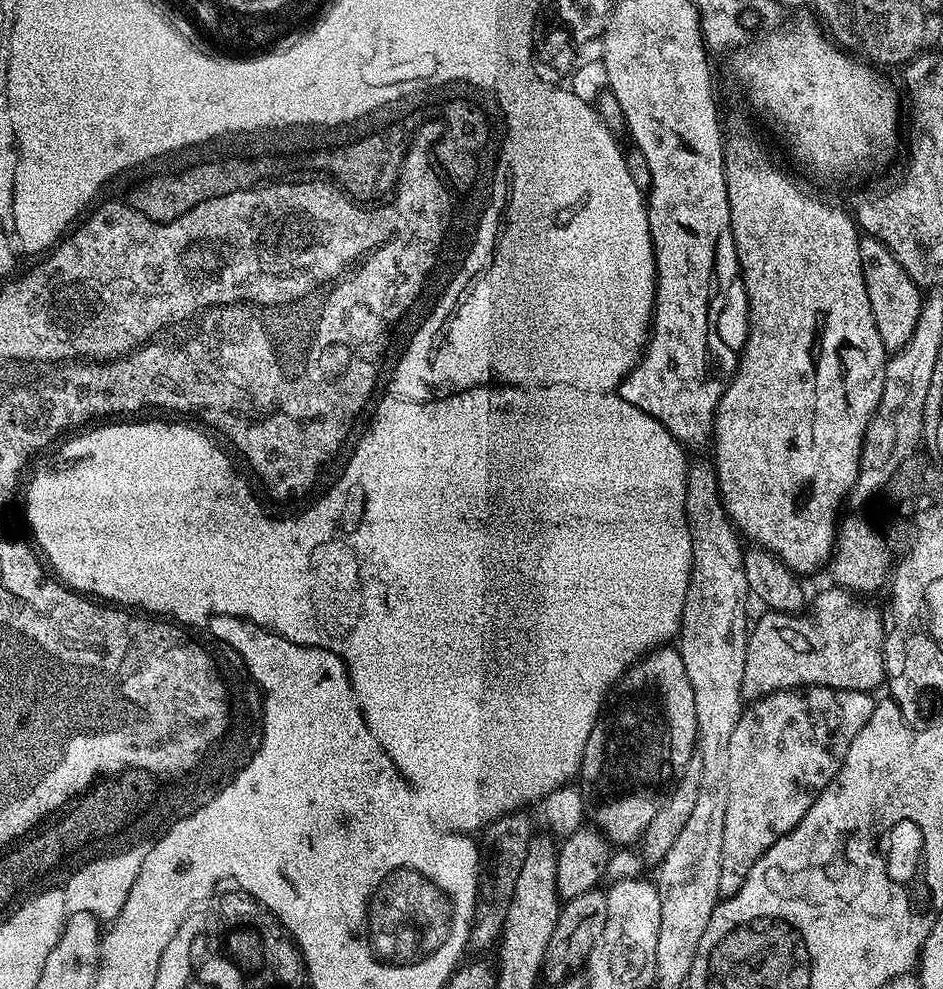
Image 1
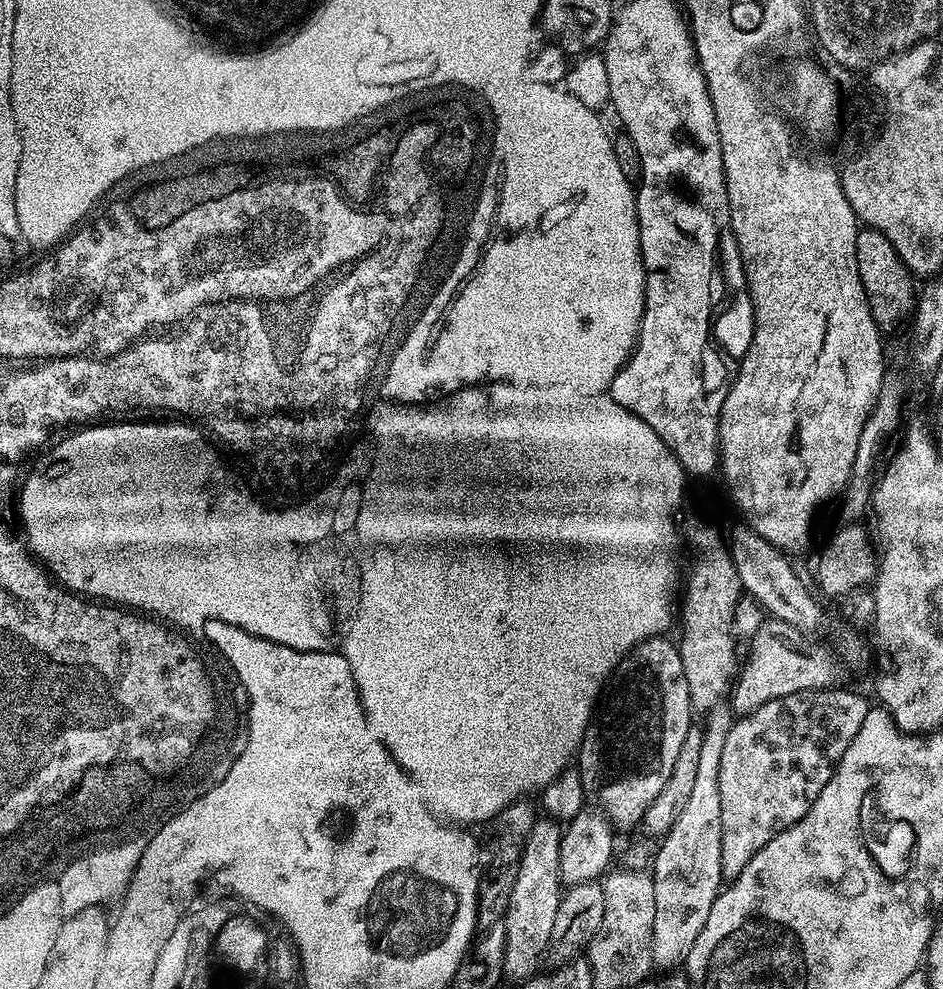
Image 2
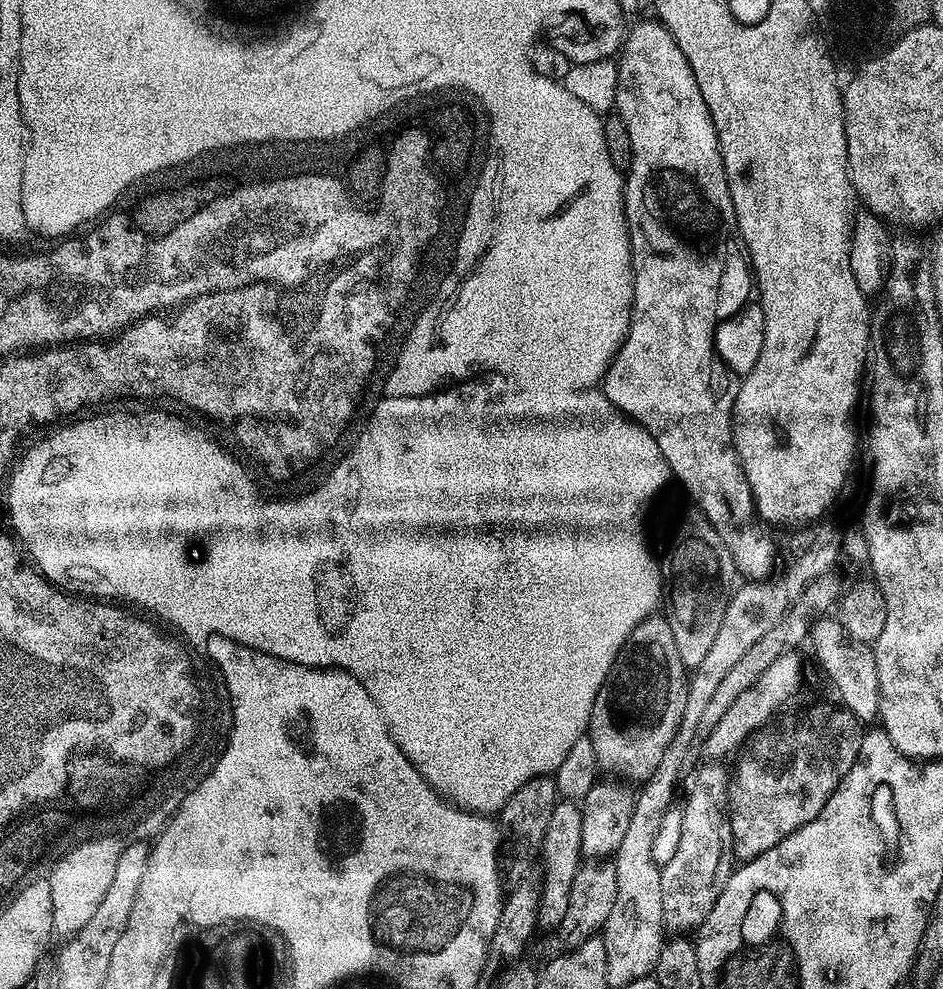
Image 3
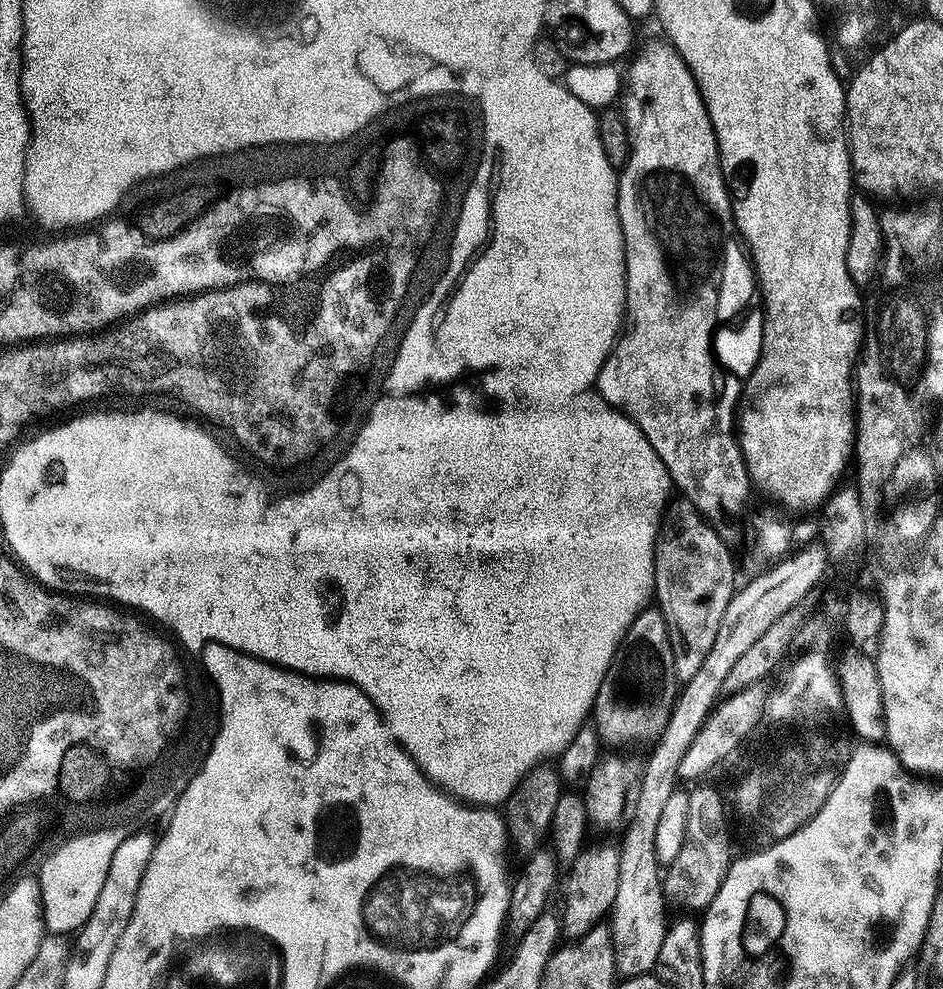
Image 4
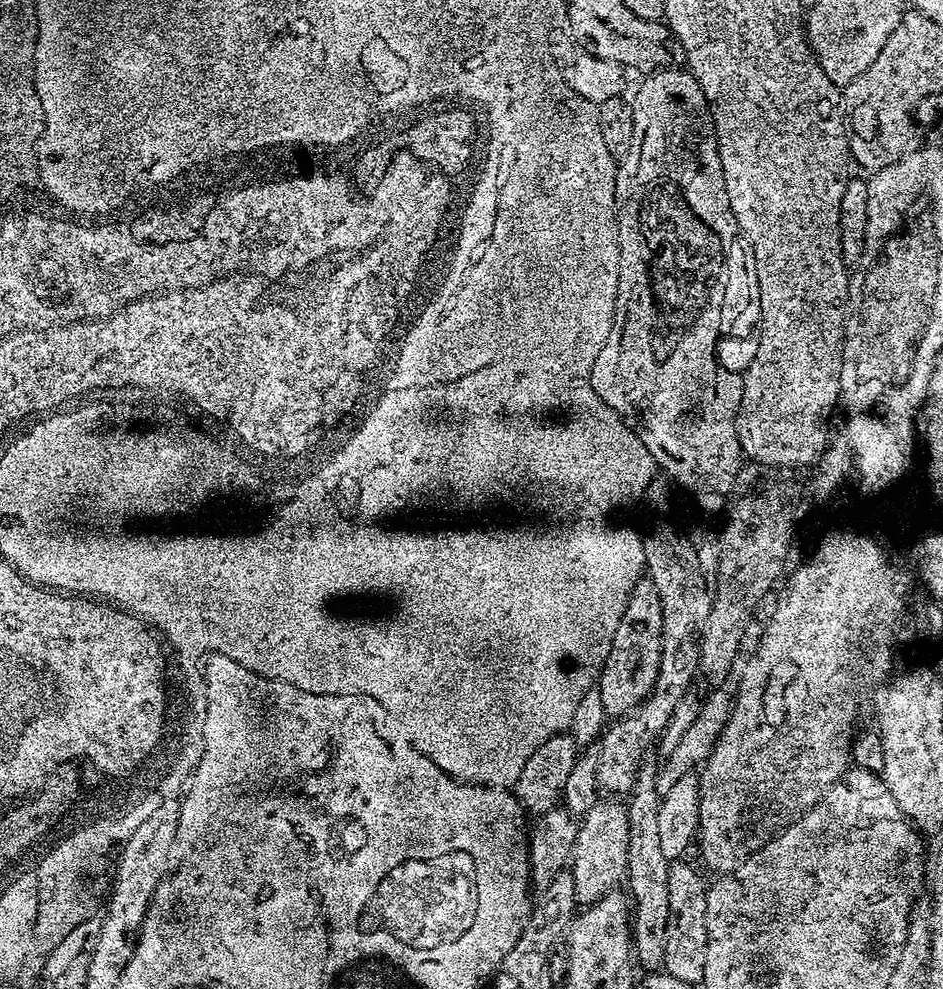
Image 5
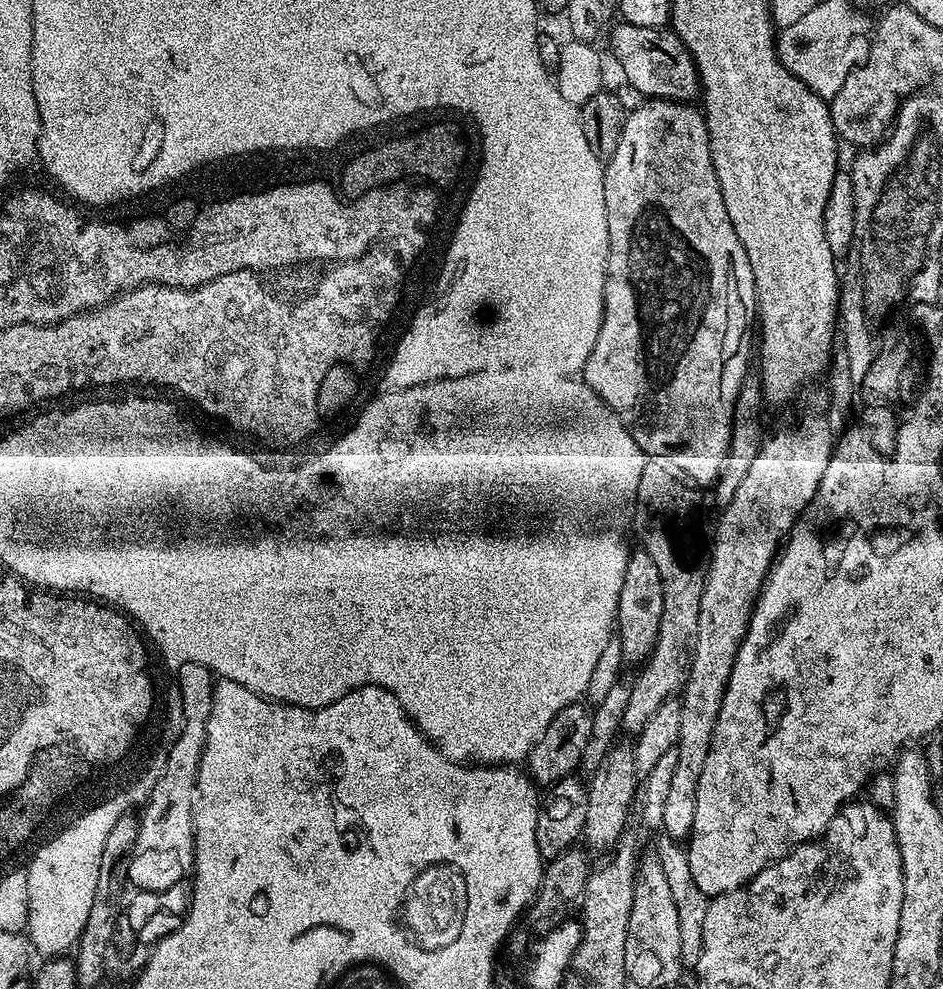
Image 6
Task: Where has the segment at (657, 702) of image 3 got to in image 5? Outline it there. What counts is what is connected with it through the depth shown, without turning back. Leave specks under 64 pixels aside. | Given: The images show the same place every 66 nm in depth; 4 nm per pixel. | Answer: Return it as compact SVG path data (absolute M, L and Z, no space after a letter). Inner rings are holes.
M641 578L632 587L632 593L628 595L626 610L618 622L618 630L614 630L614 642L610 646L610 654L600 671L598 687L605 701L605 714L608 718L624 716L629 709L627 703L615 704L612 700L632 700L628 702L638 705L649 696L658 678L661 662L662 598L658 598L658 590L652 580ZM627 668L628 680L624 677Z

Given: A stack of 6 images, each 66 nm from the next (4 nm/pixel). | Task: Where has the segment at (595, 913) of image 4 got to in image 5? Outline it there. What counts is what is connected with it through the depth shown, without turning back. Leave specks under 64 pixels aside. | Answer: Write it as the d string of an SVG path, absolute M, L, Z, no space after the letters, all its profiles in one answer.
M615 799L597 800L595 806L579 821L576 829L570 871L574 878L576 902L580 906L598 902L607 892L617 891L628 875L627 852L630 846L628 810L623 803L615 804L612 800Z

